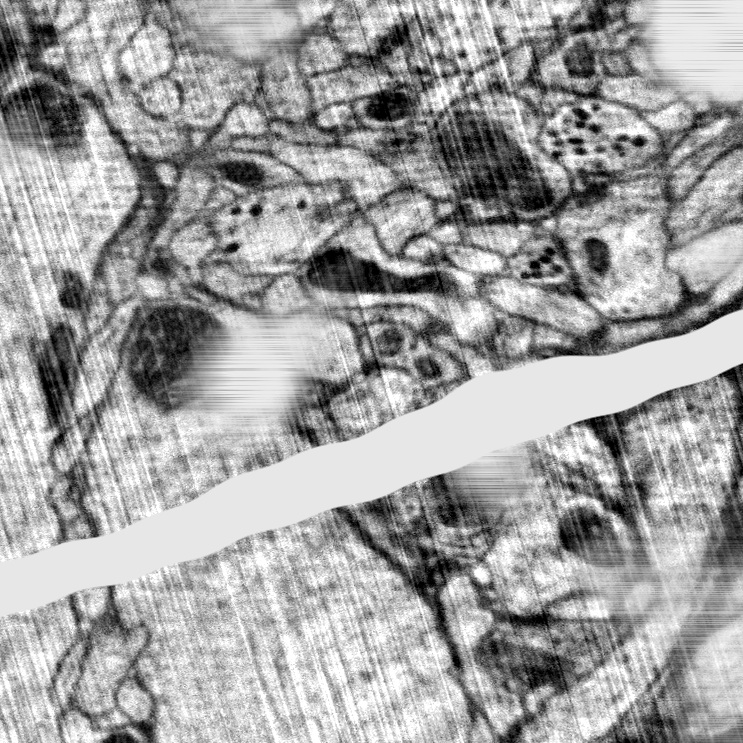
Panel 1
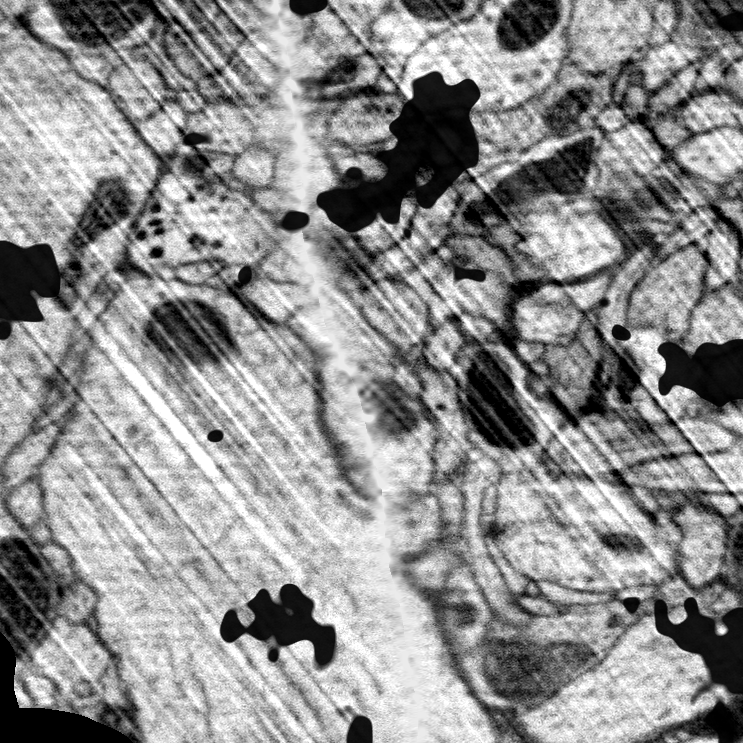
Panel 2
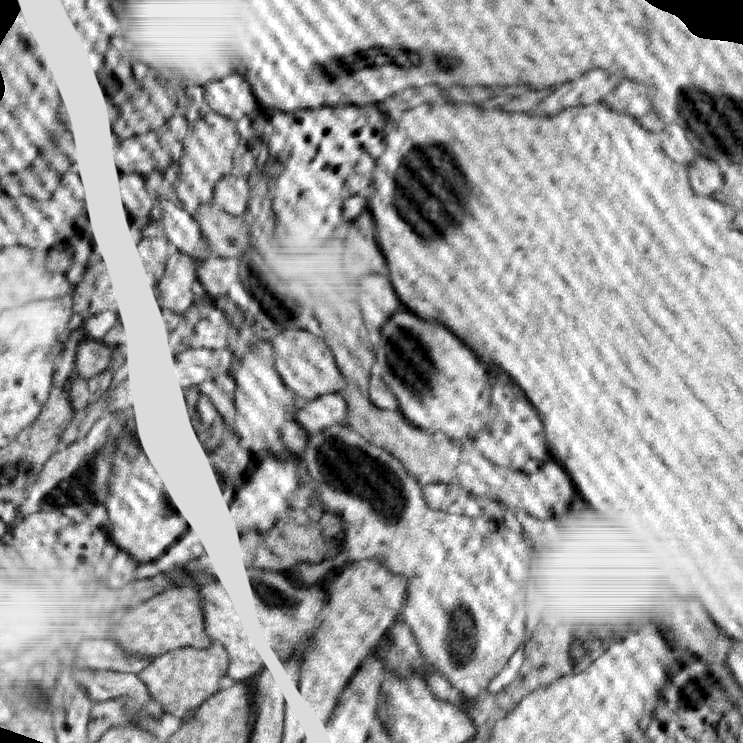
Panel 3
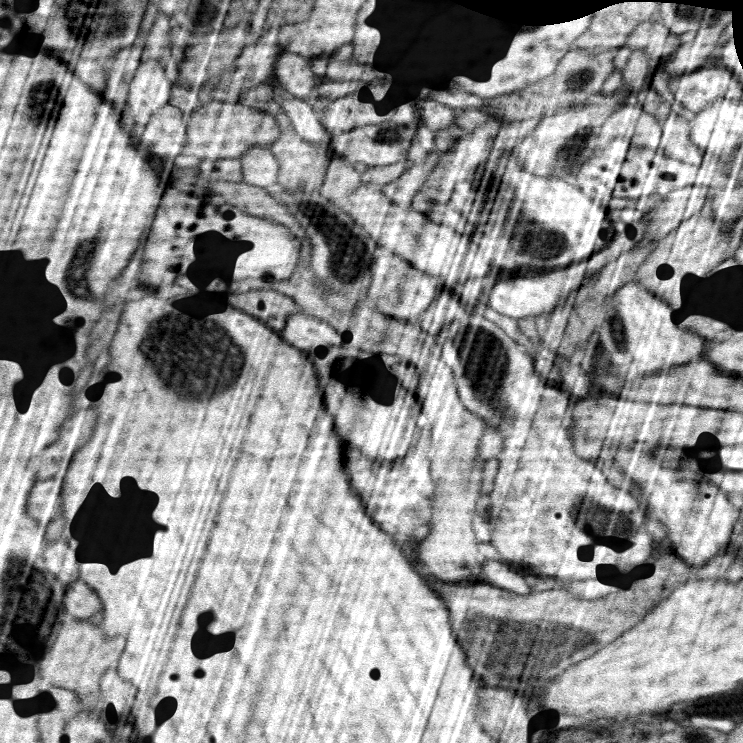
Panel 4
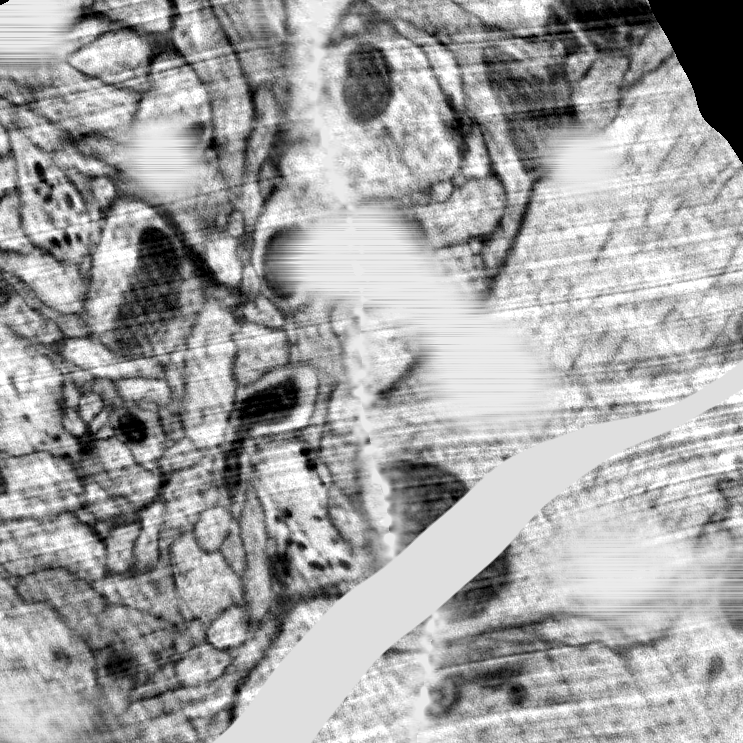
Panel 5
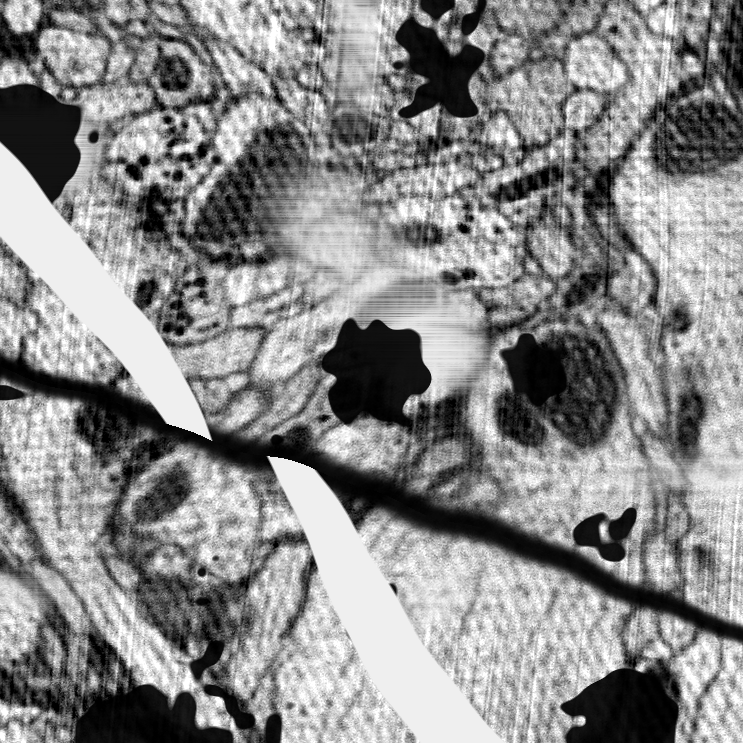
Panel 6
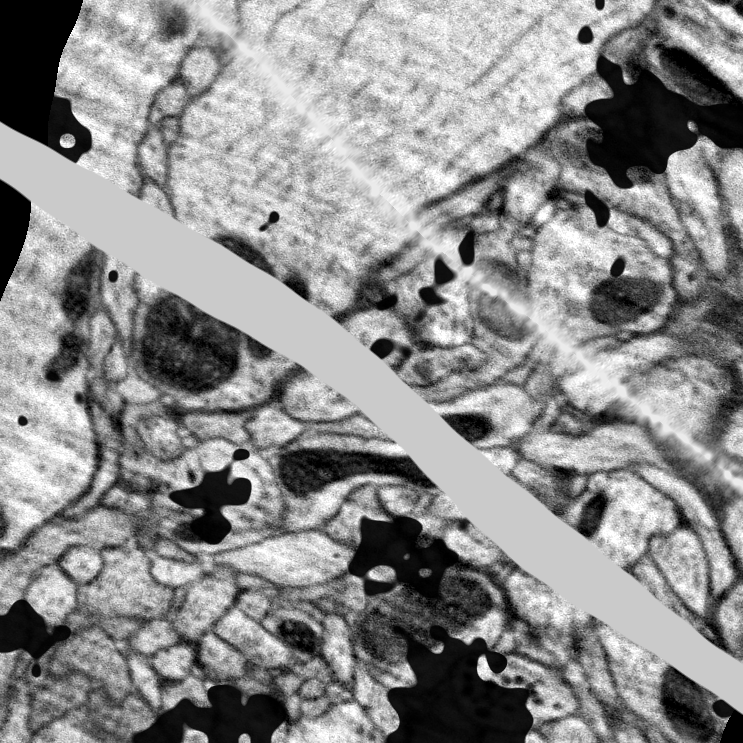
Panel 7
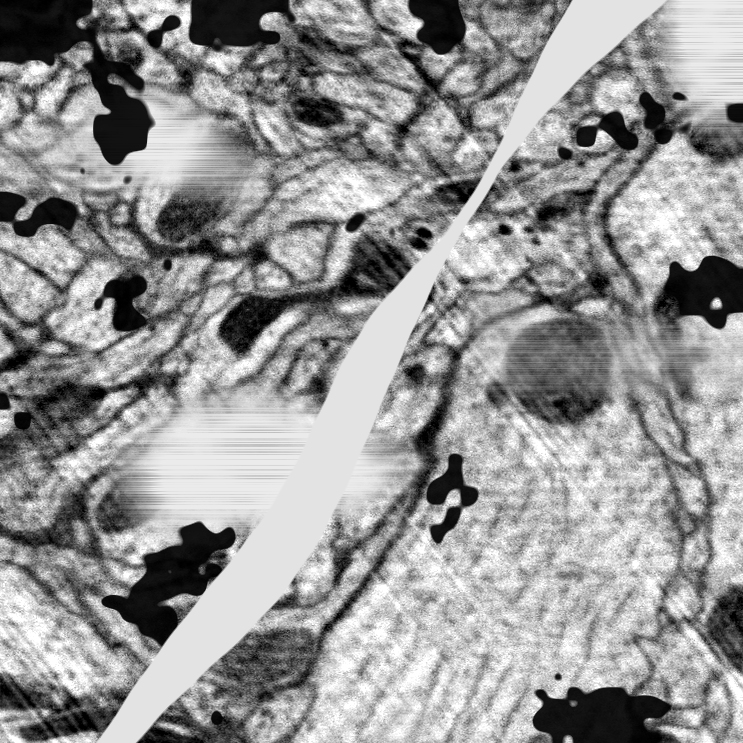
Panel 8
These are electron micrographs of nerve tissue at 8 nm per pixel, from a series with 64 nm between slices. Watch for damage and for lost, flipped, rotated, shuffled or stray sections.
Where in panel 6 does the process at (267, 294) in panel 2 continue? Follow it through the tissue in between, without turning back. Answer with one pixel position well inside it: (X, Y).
(508, 305)

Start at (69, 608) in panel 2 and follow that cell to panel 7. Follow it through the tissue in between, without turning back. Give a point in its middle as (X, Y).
(199, 67)

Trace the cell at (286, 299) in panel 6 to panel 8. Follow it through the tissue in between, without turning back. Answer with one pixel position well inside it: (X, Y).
(211, 301)

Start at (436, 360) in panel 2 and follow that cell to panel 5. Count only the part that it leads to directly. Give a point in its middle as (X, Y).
(258, 311)

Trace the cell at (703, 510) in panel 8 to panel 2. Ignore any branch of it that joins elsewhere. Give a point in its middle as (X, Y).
(25, 504)

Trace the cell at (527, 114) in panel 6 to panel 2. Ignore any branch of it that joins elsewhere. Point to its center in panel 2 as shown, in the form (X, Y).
(223, 127)

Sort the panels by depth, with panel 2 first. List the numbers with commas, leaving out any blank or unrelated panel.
2, 3, 4, 5, 8, 7, 1, 6

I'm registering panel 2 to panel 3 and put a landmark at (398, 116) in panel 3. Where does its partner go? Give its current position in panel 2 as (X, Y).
(130, 282)

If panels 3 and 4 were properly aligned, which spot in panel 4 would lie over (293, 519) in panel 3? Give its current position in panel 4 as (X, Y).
(549, 334)

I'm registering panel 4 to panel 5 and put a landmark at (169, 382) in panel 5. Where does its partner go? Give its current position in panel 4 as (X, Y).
(418, 189)

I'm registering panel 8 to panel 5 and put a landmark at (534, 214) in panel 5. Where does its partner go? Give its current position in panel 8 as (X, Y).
(348, 616)

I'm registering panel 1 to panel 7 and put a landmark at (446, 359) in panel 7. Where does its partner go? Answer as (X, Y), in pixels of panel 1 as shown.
(407, 358)

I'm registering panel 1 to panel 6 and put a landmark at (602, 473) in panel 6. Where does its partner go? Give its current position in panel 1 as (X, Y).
(141, 441)

